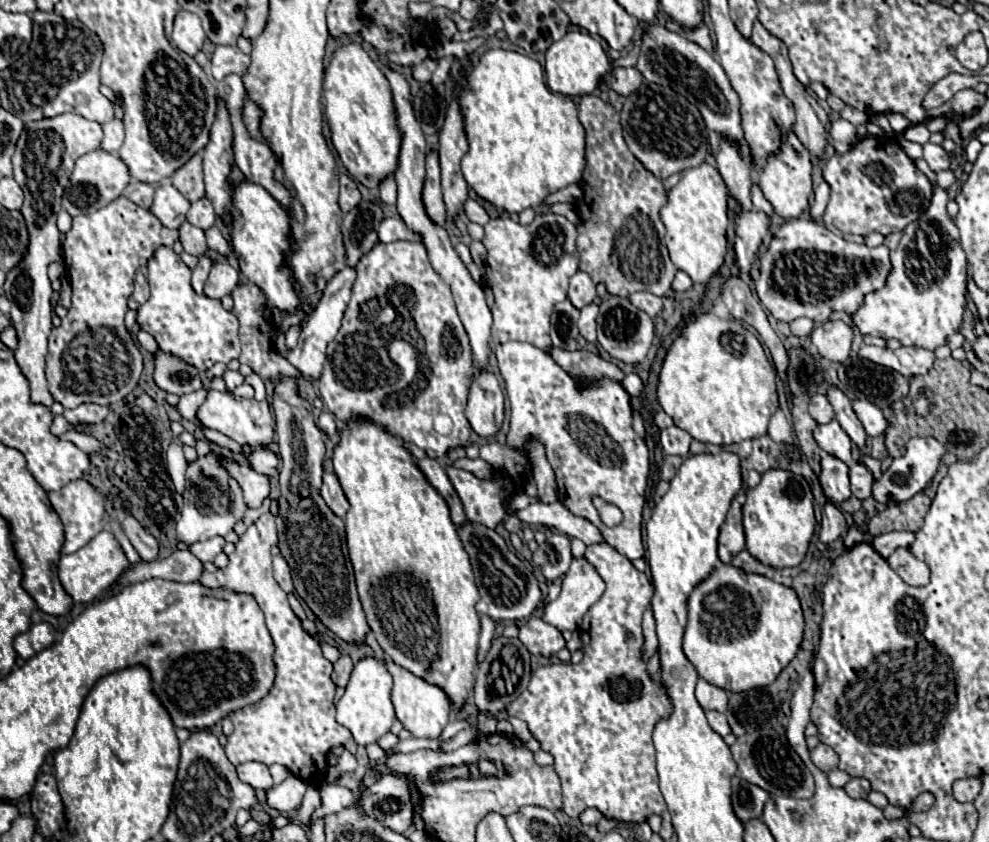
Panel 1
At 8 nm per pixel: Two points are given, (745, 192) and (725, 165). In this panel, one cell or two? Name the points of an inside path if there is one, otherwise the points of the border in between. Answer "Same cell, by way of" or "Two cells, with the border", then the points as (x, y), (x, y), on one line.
Same cell, by way of (732, 162)

